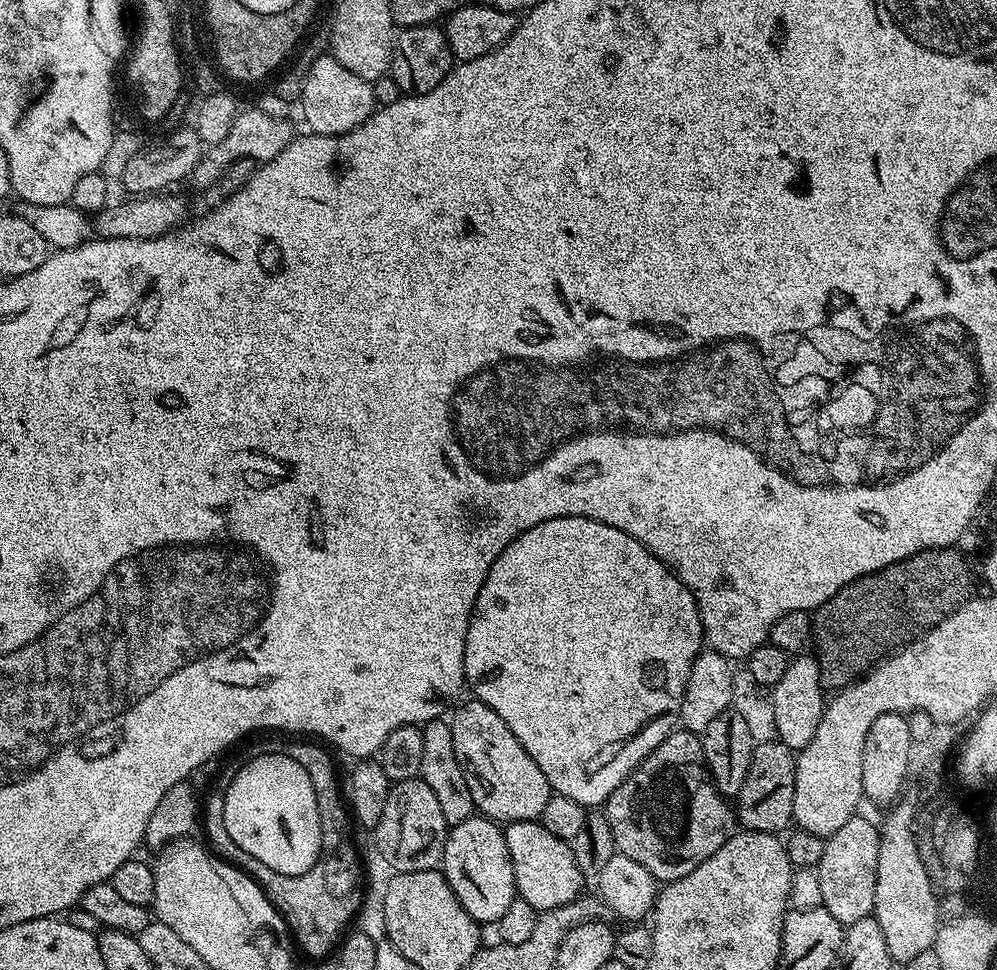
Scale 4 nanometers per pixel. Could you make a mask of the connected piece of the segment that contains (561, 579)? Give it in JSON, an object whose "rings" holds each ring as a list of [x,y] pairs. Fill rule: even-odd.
{"rings":[[[550,518],[518,534],[518,538],[514,538],[490,566],[468,623],[464,678],[470,692],[472,688],[471,695],[490,706],[490,710],[494,710],[494,714],[498,714],[498,718],[510,726],[514,738],[522,742],[526,754],[538,762],[555,795],[574,798],[574,802],[585,806],[600,806],[677,727],[682,694],[690,678],[690,666],[694,666],[694,658],[705,644],[704,627],[692,591],[646,545],[630,534],[622,534],[622,530],[614,530],[614,526],[606,526],[590,518]]]}

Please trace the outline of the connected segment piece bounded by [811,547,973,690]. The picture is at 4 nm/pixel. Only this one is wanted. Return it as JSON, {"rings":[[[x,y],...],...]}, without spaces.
{"rings":[[[955,547],[927,548],[905,560],[894,562],[877,572],[860,576],[836,589],[836,593],[811,613],[814,657],[820,667],[820,682],[825,689],[839,690],[854,683],[889,654],[929,632],[938,622],[958,611],[973,595],[972,572]]]}

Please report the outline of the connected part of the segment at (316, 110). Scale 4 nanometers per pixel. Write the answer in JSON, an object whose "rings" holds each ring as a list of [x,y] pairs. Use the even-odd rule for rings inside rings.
{"rings":[[[325,54],[317,58],[303,73],[298,106],[304,111],[307,131],[318,136],[341,136],[366,122],[378,105],[375,100],[373,81],[358,78],[354,70],[346,70],[335,56]]]}

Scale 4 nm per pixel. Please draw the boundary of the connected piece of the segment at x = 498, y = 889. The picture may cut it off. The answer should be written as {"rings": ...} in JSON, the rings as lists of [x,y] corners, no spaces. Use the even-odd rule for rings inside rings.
{"rings":[[[473,814],[466,822],[451,825],[444,847],[442,871],[458,902],[481,925],[495,925],[506,914],[510,902],[517,899],[514,866],[506,850],[504,828],[487,816]]]}

